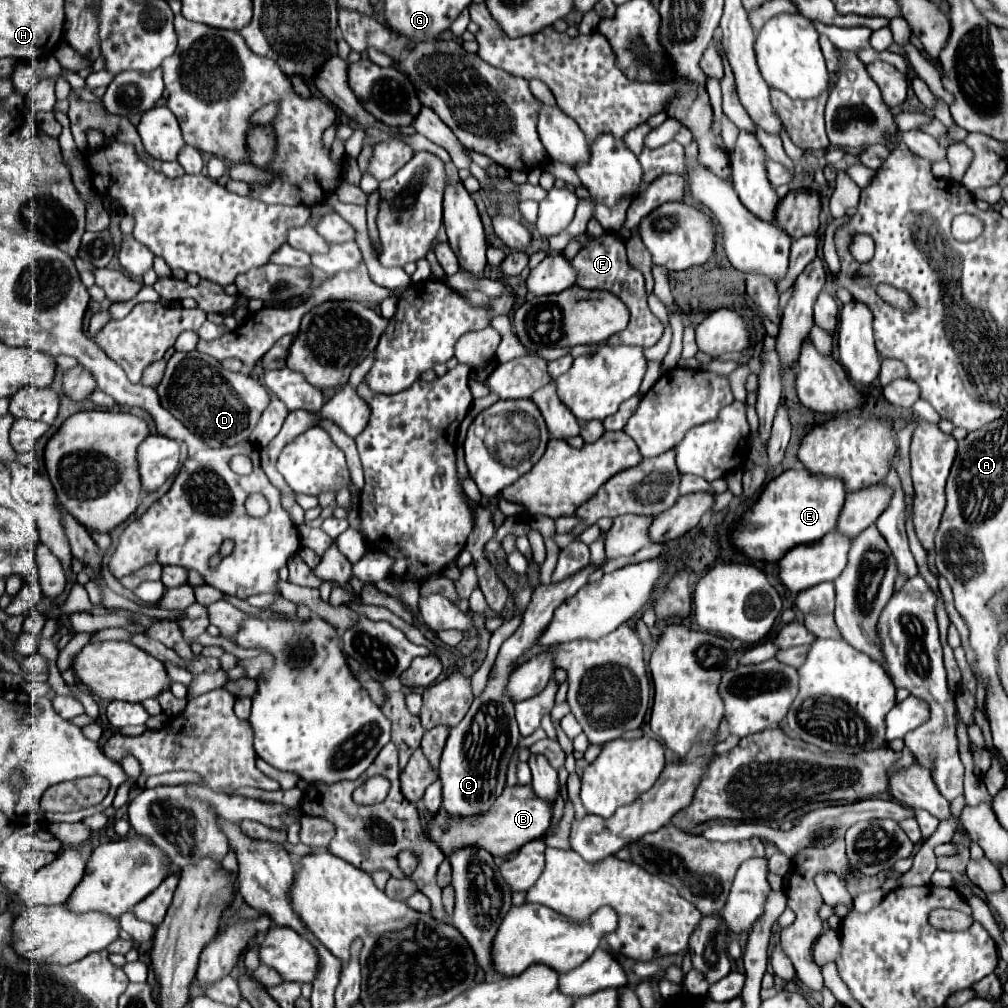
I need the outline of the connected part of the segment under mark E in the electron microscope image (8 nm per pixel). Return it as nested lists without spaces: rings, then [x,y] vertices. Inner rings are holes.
[[[789,469],[783,471],[779,477],[775,477],[773,481],[767,483],[767,487],[763,489],[761,497],[757,499],[757,503],[743,515],[741,523],[735,527],[731,541],[751,559],[761,559],[761,561],[779,561],[789,549],[793,549],[795,545],[801,543],[813,543],[821,537],[825,537],[829,531],[833,531],[837,527],[841,509],[845,505],[845,483],[839,477],[825,477],[825,475],[815,475],[807,469]]]

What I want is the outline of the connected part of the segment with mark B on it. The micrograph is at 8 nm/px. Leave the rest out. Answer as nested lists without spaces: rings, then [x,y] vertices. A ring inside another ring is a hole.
[[[515,785],[515,787],[505,787],[493,811],[481,815],[481,819],[461,819],[461,823],[453,823],[453,827],[449,827],[449,819],[445,819],[445,811],[439,811],[427,823],[427,827],[429,827],[429,839],[433,839],[445,851],[445,855],[449,853],[449,847],[453,847],[453,843],[481,843],[481,847],[485,847],[491,855],[505,857],[517,851],[521,845],[543,837],[551,827],[551,817],[553,817],[551,801],[537,797],[531,785]]]

